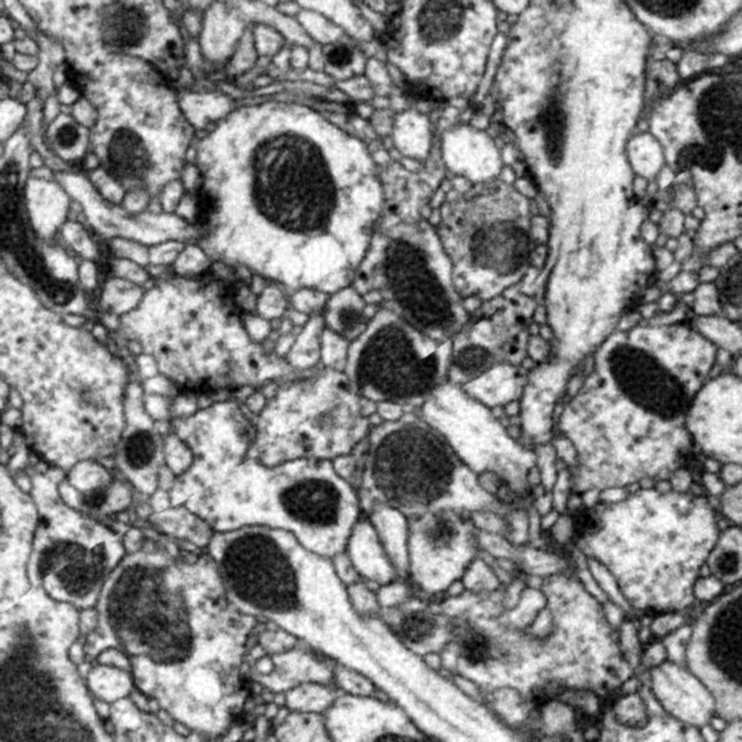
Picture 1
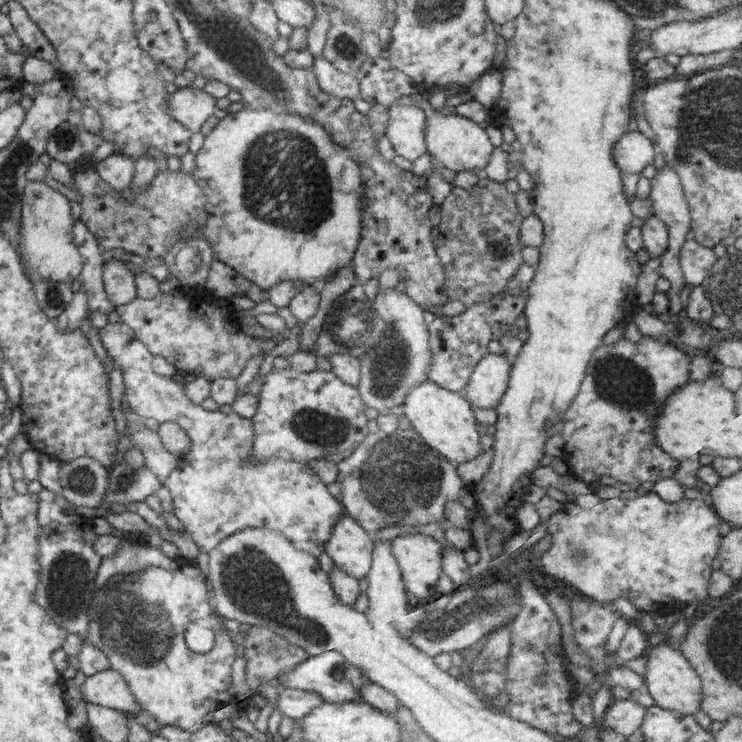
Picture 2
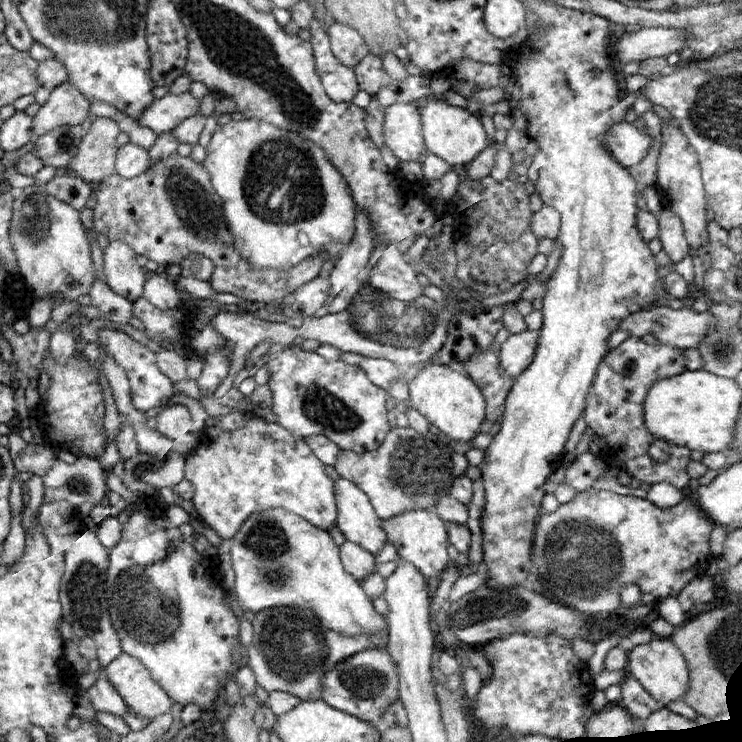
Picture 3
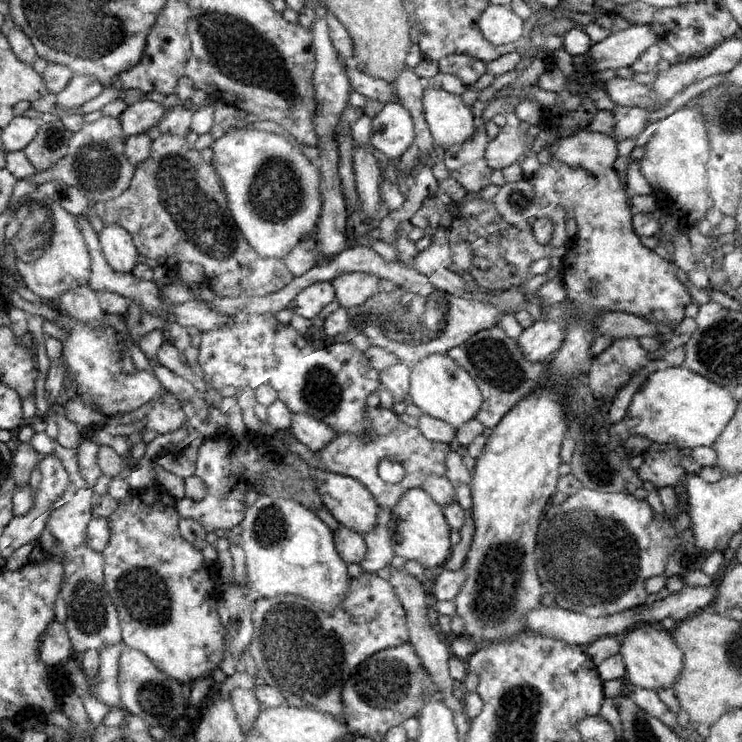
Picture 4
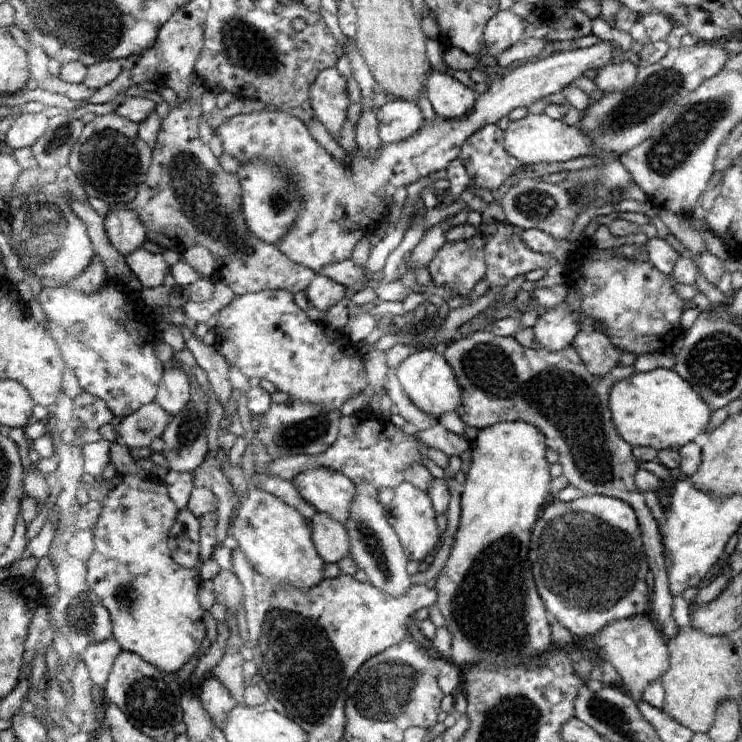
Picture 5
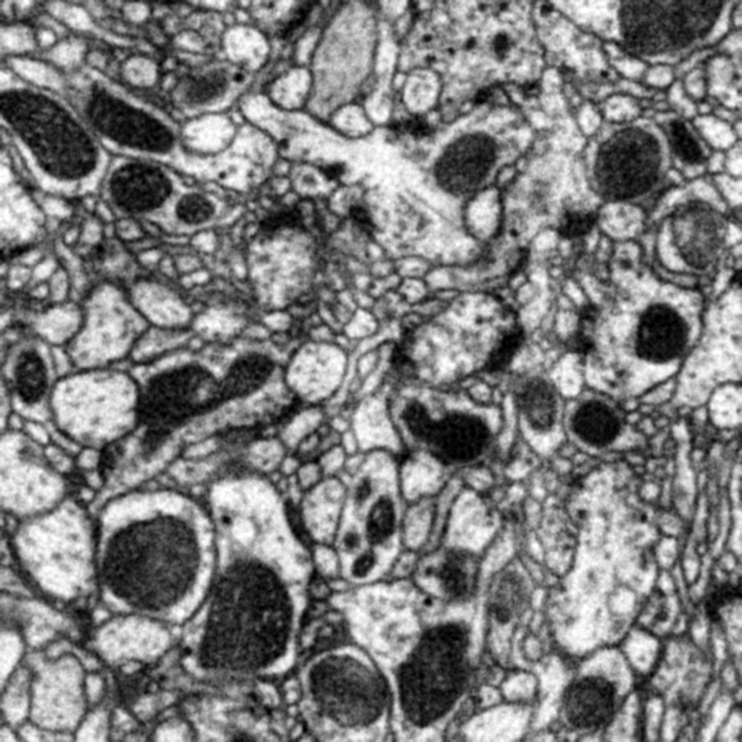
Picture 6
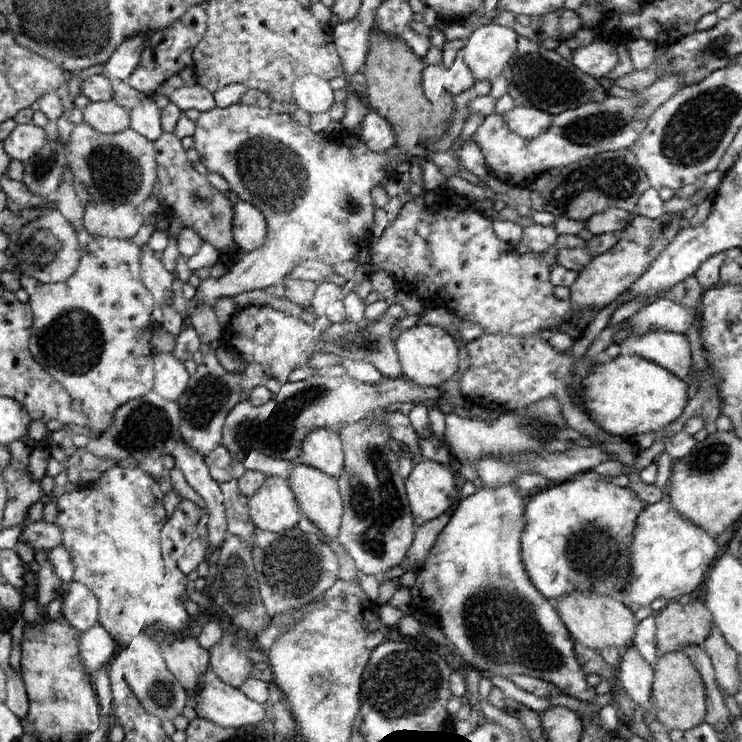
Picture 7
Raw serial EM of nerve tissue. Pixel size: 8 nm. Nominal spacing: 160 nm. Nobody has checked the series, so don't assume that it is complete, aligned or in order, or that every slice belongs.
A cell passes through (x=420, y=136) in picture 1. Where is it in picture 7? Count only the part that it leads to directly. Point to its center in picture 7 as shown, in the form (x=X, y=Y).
(x=377, y=133)

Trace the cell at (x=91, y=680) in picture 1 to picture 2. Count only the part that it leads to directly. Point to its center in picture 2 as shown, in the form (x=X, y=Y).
(x=108, y=689)

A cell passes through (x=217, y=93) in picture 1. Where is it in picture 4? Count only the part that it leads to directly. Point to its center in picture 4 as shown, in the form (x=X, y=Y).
(x=145, y=114)

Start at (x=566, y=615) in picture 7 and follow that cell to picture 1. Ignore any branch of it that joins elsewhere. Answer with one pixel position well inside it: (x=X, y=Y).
(x=684, y=698)

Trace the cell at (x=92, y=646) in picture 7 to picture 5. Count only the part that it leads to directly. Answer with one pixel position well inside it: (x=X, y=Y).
(x=99, y=656)

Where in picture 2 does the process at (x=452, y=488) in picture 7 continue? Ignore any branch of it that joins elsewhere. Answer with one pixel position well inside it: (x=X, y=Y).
(x=421, y=560)

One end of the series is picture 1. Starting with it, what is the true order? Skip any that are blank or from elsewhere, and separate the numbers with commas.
1, 2, 3, 4, 5, 6, 7

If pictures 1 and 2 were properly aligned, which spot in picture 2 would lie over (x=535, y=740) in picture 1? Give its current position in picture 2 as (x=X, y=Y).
(x=538, y=739)

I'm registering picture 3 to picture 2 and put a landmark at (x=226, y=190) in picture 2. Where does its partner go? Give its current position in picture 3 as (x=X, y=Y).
(x=229, y=190)

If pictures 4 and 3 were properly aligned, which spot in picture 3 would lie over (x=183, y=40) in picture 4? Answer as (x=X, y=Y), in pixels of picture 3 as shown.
(x=185, y=40)

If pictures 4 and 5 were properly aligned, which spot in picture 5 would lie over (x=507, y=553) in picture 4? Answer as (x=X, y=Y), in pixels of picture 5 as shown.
(x=499, y=558)

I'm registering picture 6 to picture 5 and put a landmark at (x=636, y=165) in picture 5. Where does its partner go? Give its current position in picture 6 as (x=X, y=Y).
(x=105, y=165)

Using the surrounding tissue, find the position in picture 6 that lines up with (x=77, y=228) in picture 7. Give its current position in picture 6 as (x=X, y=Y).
(x=659, y=219)

